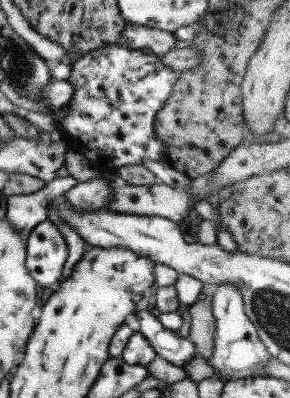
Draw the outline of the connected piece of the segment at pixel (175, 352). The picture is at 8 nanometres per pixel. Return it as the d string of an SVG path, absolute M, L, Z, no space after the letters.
M141 300L139 306L134 309L138 319L137 332L148 341L156 355L171 365L181 367L181 364L192 358L193 354L196 355L190 340L179 336L177 332L165 329L145 305Z

